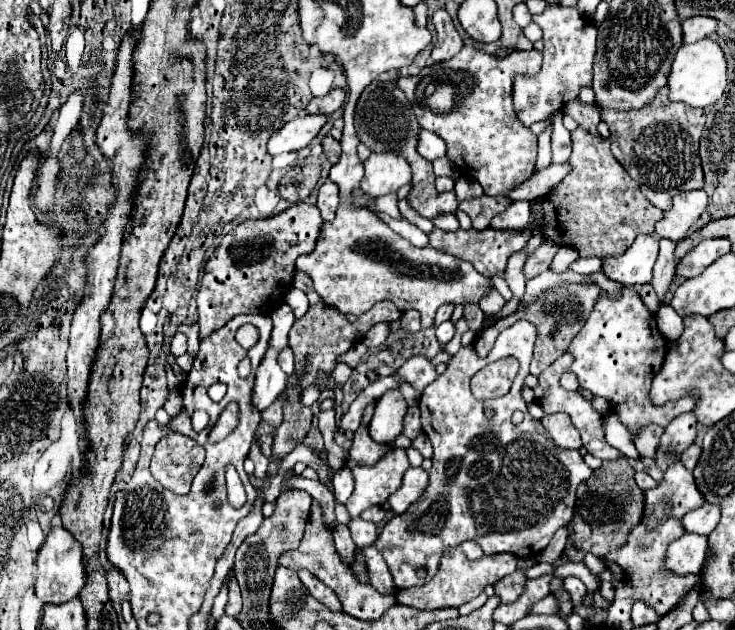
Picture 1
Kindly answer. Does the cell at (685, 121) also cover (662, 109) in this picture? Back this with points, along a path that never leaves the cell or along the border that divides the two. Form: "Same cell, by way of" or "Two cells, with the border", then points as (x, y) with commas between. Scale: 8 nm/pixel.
Same cell, by way of (670, 116)

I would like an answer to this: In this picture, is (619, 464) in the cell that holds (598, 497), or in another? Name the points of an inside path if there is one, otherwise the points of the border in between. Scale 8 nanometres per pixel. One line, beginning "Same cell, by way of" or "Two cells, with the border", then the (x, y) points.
Same cell, by way of (608, 480)

